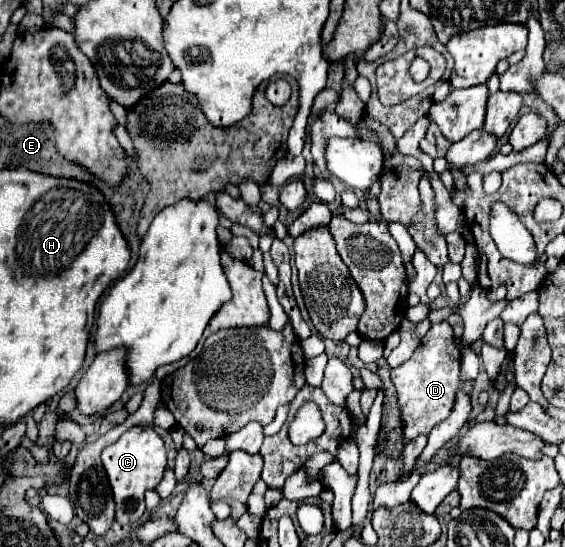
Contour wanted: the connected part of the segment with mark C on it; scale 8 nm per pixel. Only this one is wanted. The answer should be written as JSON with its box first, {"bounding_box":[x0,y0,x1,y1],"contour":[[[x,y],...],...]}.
{"bounding_box":[102,425,166,527],"contour":[[[150,425],[132,427],[114,445],[102,451],[102,465],[116,503],[116,521],[124,527],[136,523],[144,515],[144,491],[154,489],[166,469],[166,449],[162,437]]]}

